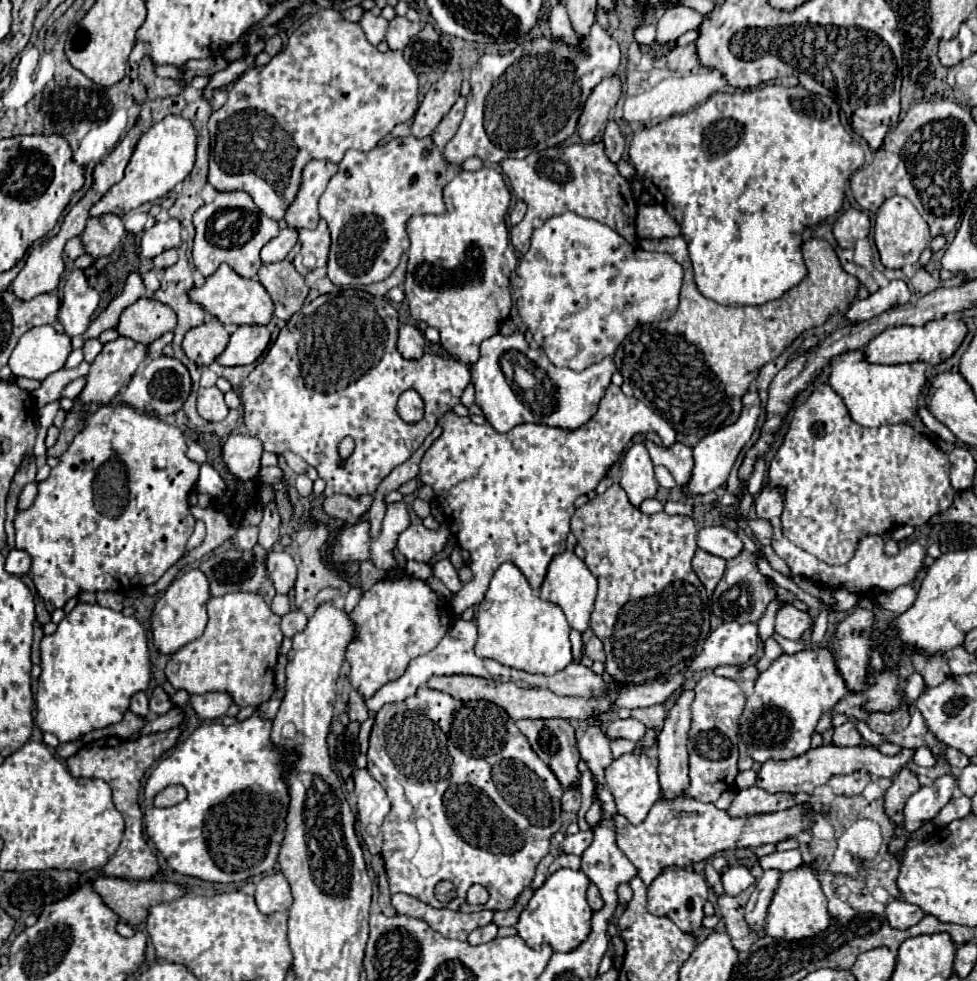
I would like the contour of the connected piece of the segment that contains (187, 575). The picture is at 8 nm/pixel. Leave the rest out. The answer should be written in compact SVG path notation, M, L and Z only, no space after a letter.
M186 568L184 572L180 572L178 578L174 578L174 582L166 588L164 596L154 606L152 634L156 648L164 654L174 654L184 644L200 638L208 620L206 614L208 600L210 600L210 586L204 572L200 572L200 568Z

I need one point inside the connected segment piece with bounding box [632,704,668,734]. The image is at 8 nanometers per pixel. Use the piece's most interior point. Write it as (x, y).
(653, 716)

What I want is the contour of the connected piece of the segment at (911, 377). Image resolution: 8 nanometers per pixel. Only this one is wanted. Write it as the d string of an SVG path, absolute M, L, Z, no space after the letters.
M864 350L844 352L830 360L830 376L828 384L834 392L844 400L852 420L866 428L878 428L884 424L910 424L918 432L932 436L922 420L916 416L918 398L926 386L926 364L912 362L912 364L872 364L866 360Z

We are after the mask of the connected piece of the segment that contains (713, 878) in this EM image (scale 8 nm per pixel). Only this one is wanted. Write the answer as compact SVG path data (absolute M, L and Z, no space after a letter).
M707 863L705 866L705 878L710 885L710 887L716 892L718 896L724 894L724 888L720 880L719 873L714 869L711 863Z

